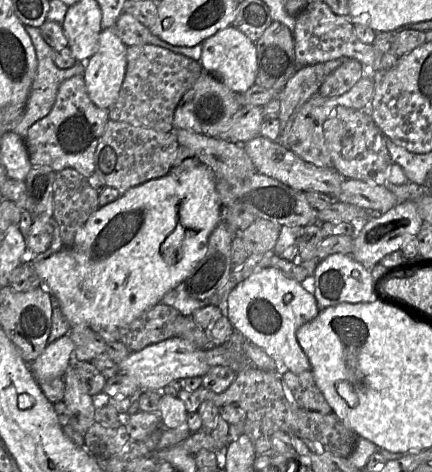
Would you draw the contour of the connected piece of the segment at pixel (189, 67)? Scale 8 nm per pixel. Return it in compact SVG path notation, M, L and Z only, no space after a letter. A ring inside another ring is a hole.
M158 46L127 47L125 77L116 101L108 108L109 119L158 132L174 132L174 110L203 71L199 61Z

